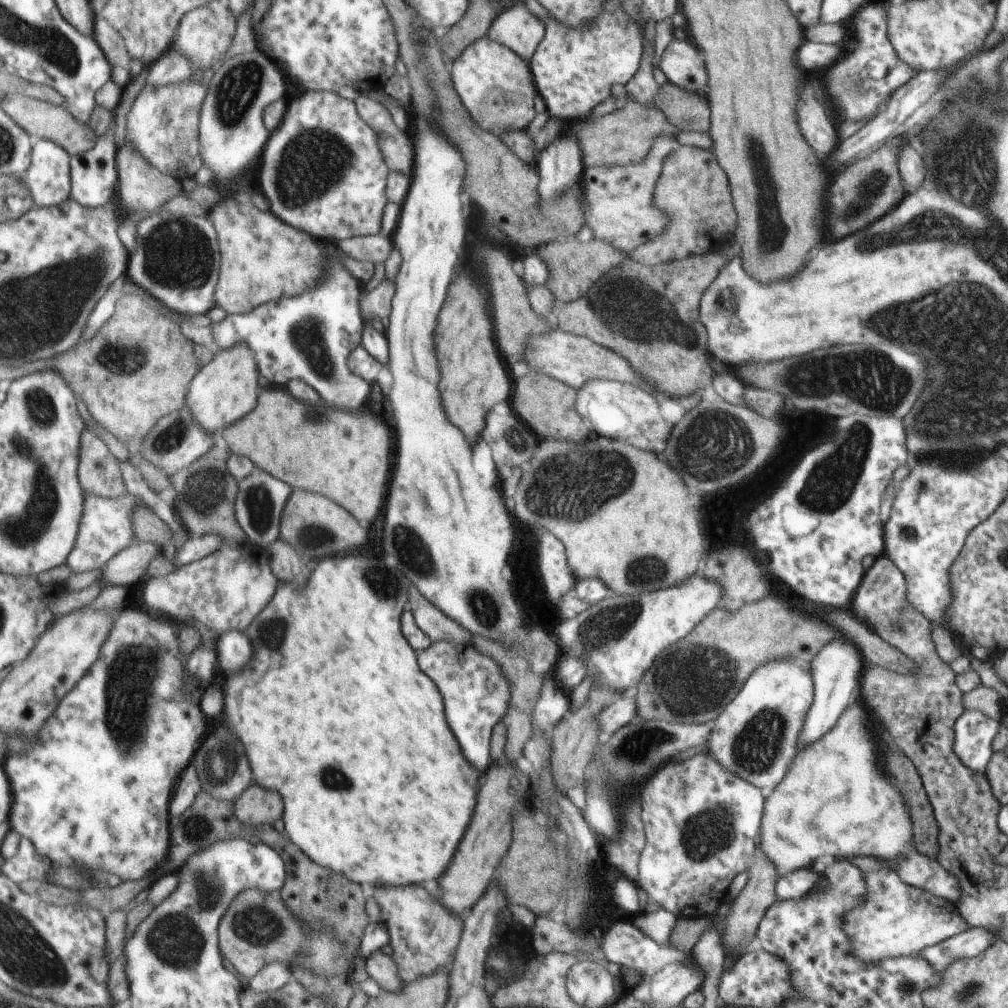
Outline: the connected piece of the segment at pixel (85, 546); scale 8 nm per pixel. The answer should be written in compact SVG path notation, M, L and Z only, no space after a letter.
M130 494L124 499L105 499L102 497L87 497L85 521L82 522L82 532L79 534L76 548L69 556L68 565L73 575L96 568L106 567L107 564L123 550L140 542L136 534L134 514L138 508L150 509L150 504L144 498Z

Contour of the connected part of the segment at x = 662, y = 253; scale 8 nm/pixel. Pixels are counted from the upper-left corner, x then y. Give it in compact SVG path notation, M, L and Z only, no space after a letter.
M677 145L672 149L672 153L666 157L665 165L662 166L654 200L655 205L668 214L671 221L660 238L654 242L654 250L642 250L644 256L650 256L644 260L650 260L651 265L659 265L660 262L666 263L666 260L682 260L691 255L700 255L705 251L714 251L718 242L720 244L724 242L722 238L728 230L736 230L737 212L732 206L733 196L730 196L728 175L724 174L724 171L724 168L718 166L716 154L712 149L703 149L694 145Z

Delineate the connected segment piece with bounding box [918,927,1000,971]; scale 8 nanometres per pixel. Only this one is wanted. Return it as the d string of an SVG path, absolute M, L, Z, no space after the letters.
M970 927L940 944L925 948L918 956L924 957L931 965L937 967L938 971L943 971L949 964L960 959L980 956L998 939L998 934L992 929Z

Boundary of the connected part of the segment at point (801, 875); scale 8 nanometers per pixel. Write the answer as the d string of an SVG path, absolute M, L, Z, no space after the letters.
M812 867L779 876L776 886L777 900L795 899L810 893L817 881L820 880L820 876Z

